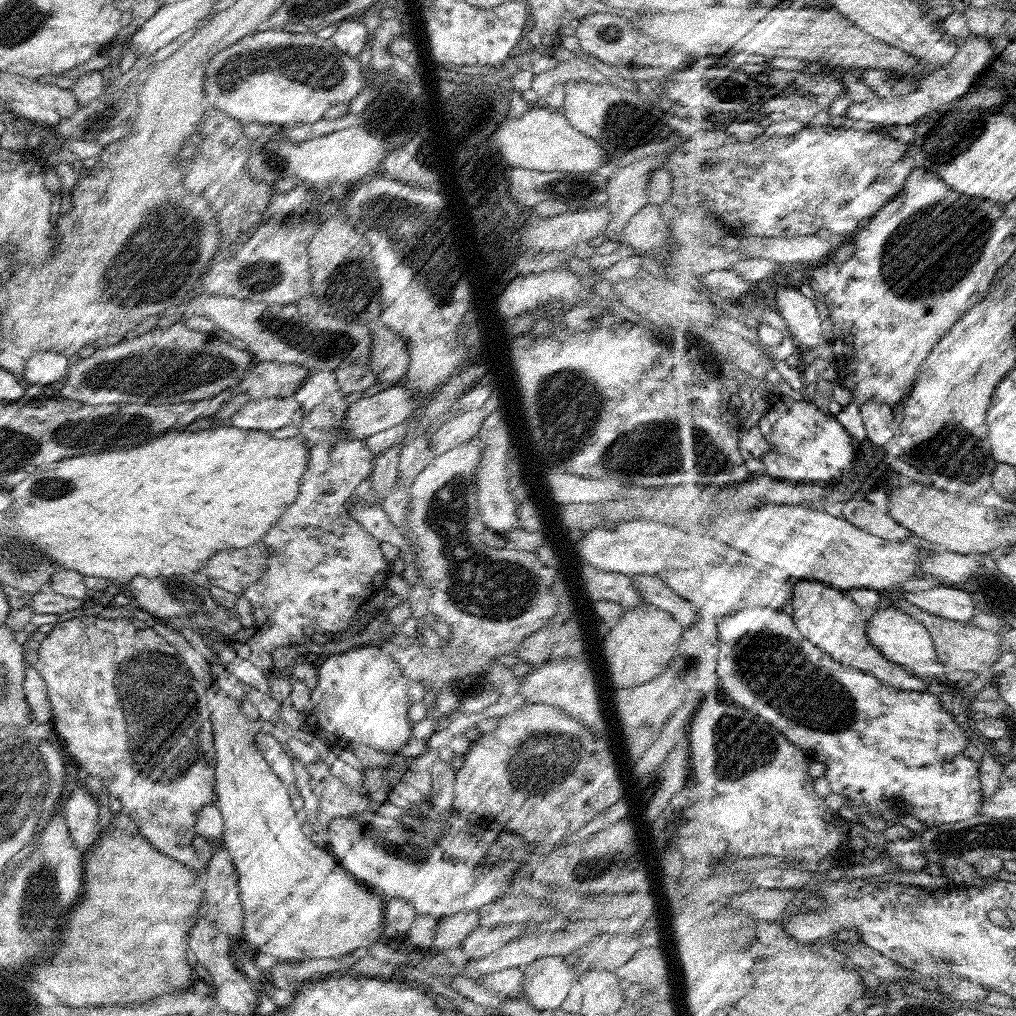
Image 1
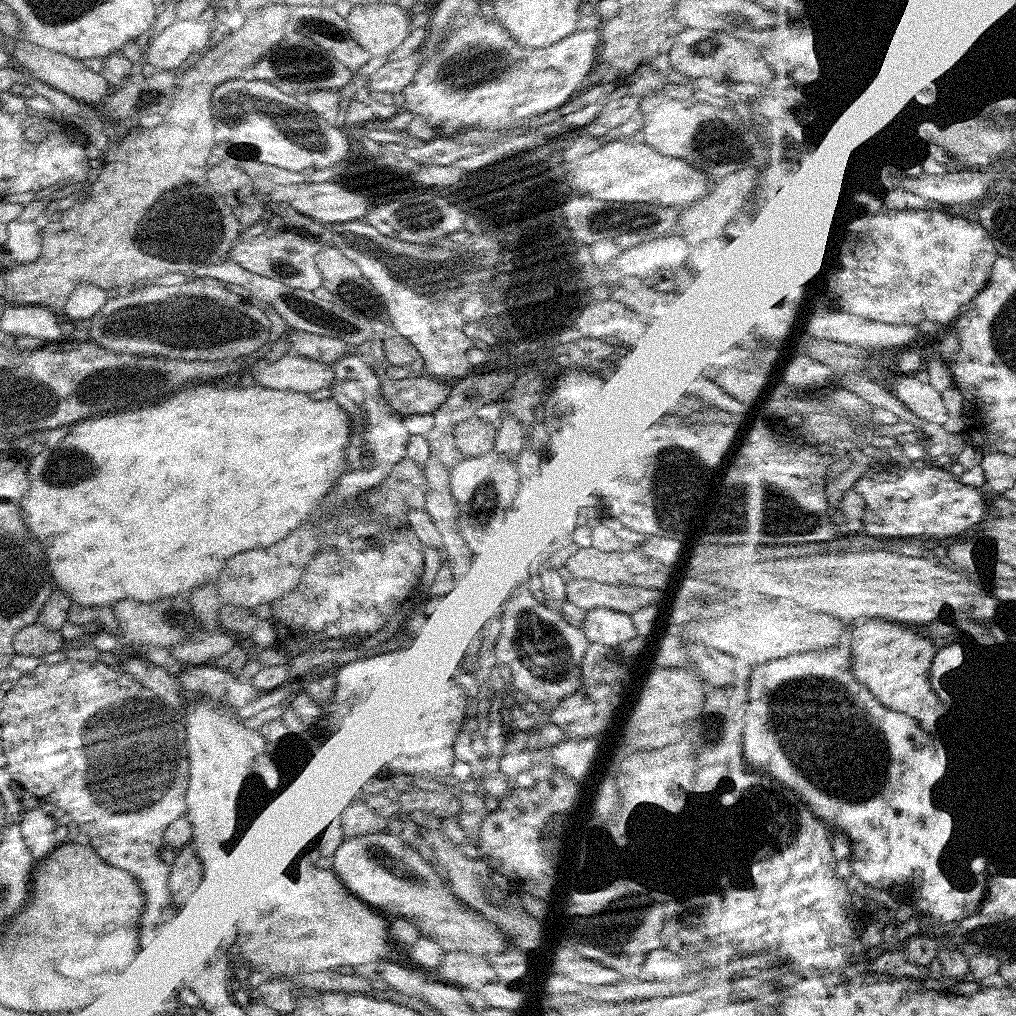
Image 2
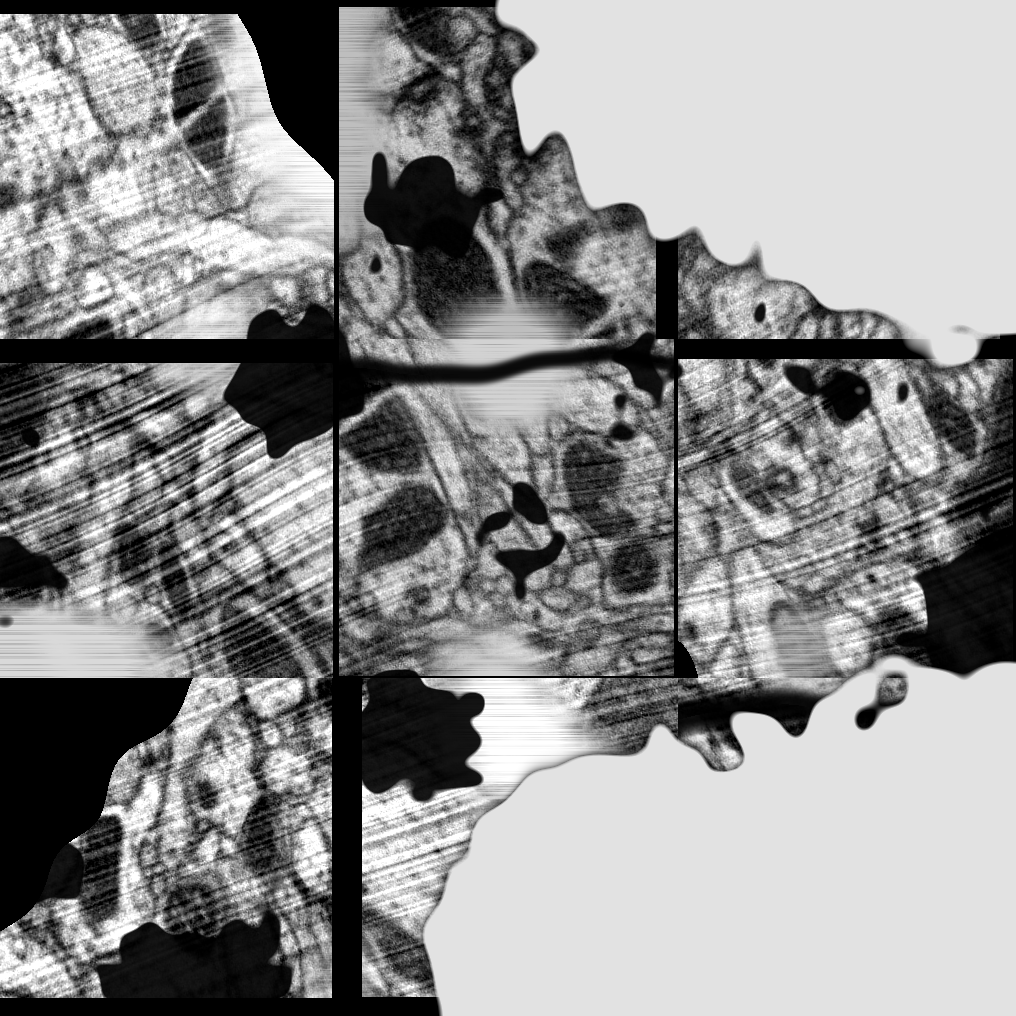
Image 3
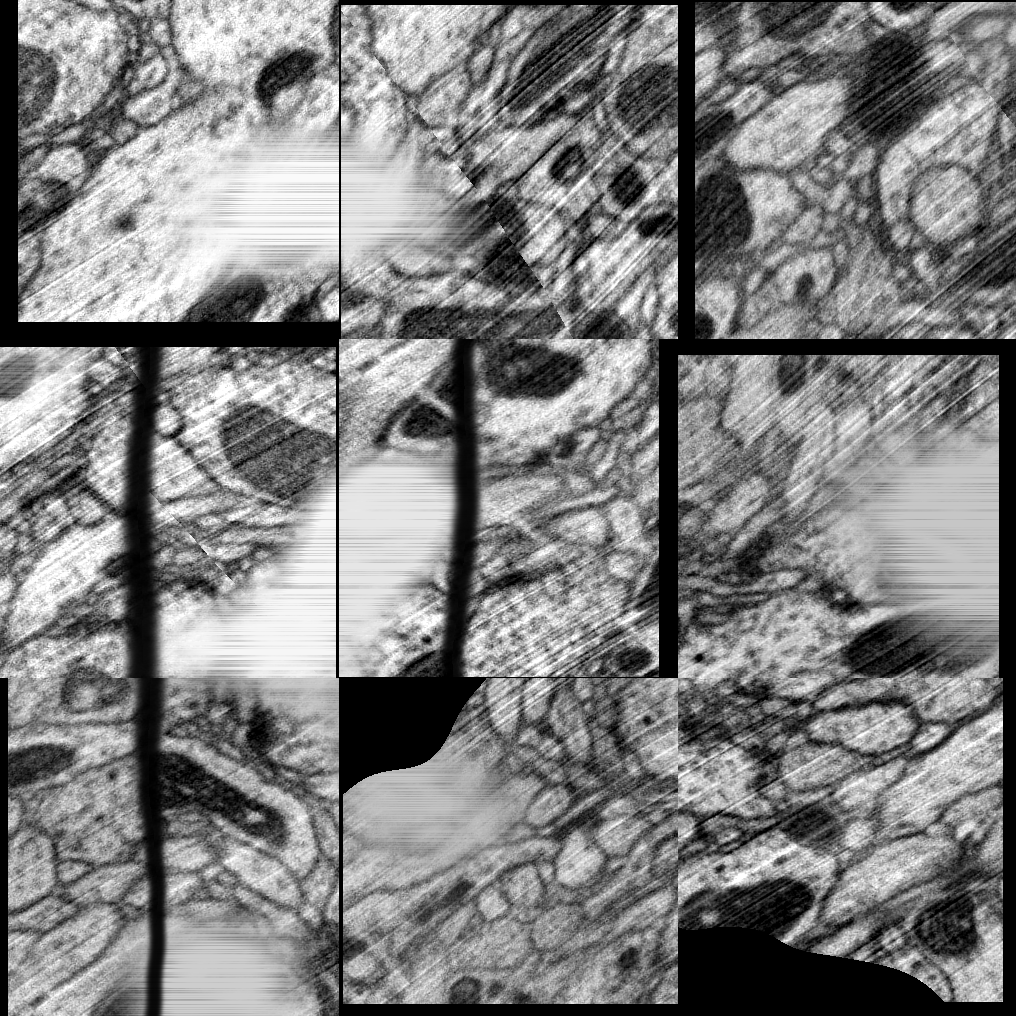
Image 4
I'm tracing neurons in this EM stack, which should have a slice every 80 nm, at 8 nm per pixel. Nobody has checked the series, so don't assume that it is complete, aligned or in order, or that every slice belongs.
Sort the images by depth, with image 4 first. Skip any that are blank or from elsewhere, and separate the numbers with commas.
4, 1, 2, 3

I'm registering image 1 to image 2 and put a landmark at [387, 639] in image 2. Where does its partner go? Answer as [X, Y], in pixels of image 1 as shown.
[352, 634]

